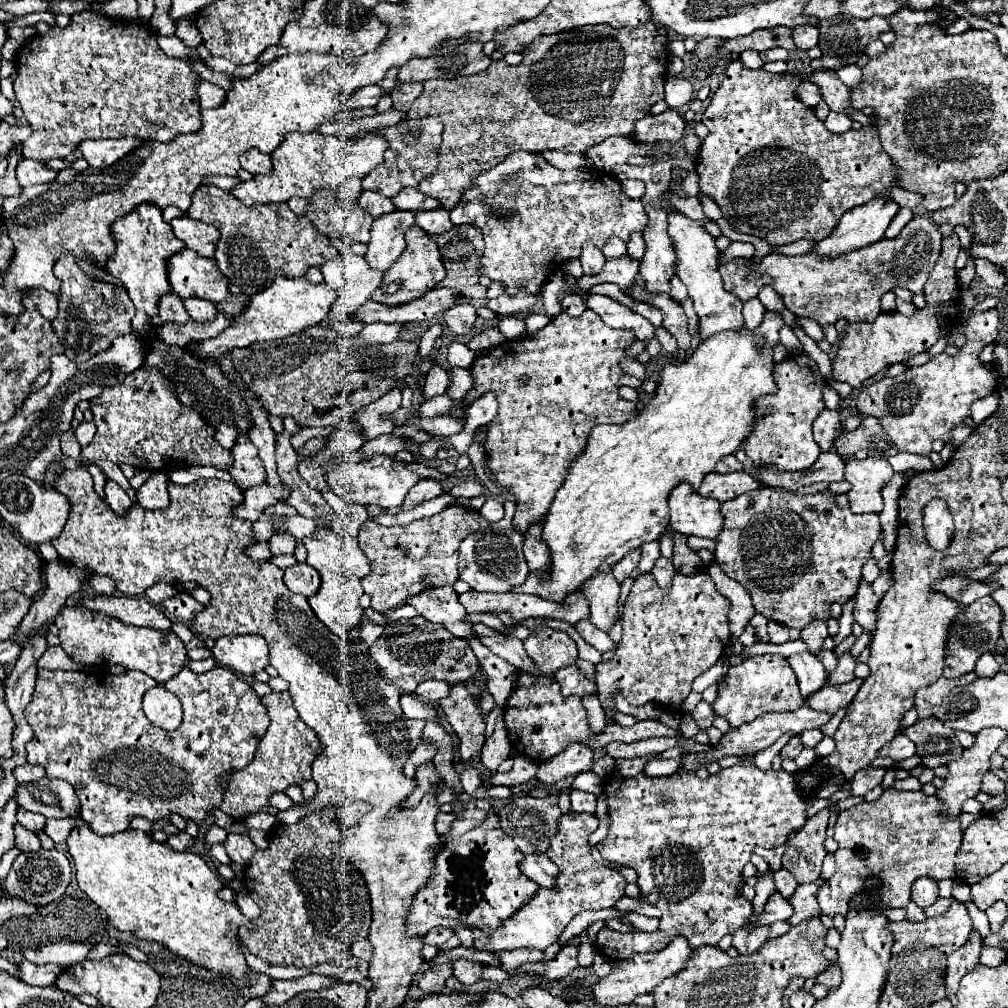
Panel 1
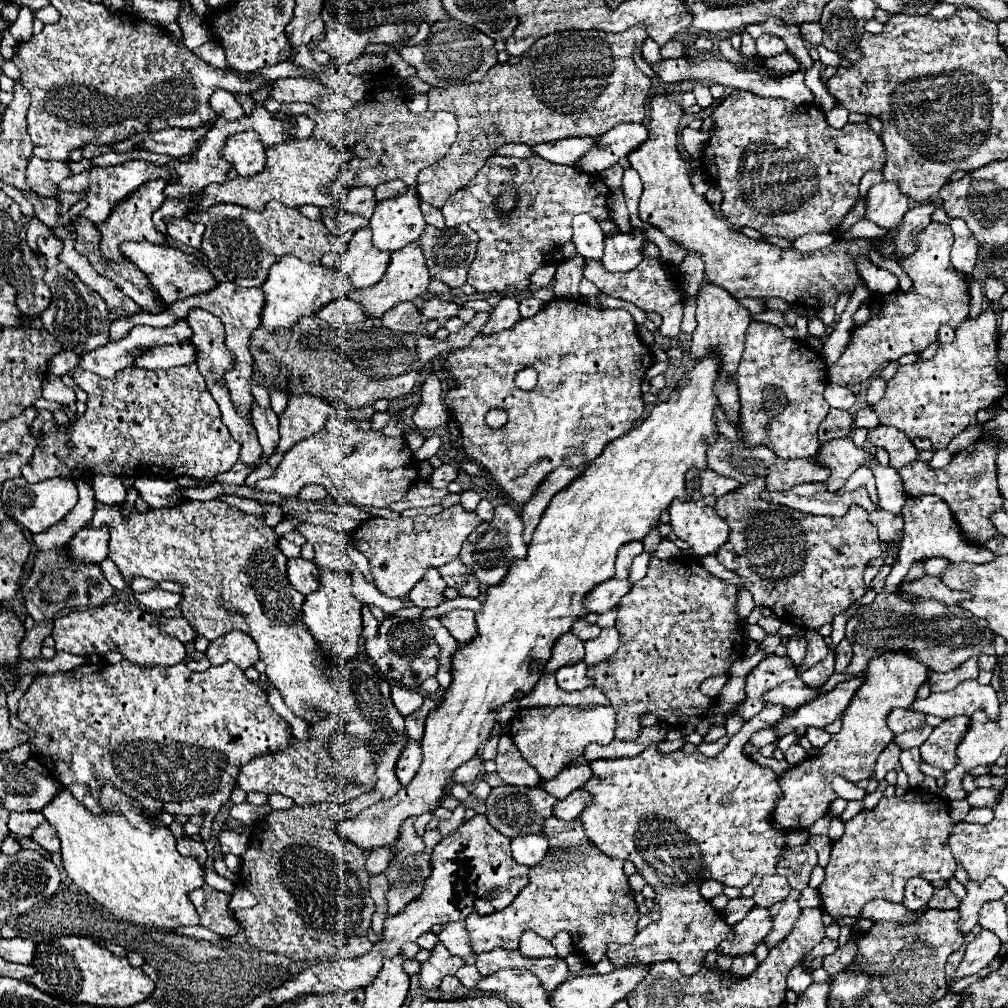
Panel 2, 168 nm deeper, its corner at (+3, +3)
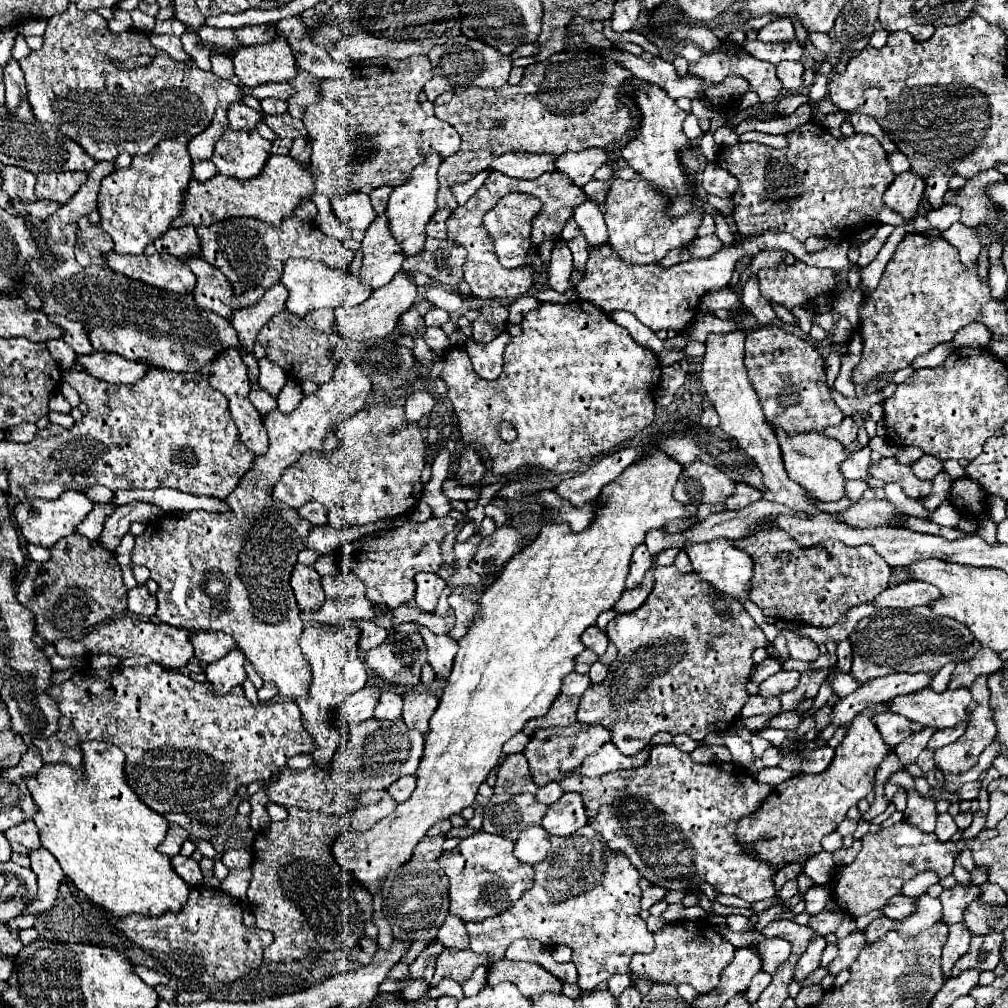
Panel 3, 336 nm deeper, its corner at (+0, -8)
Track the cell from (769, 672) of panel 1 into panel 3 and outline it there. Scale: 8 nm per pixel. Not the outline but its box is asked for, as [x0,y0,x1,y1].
[758,671,800,697]

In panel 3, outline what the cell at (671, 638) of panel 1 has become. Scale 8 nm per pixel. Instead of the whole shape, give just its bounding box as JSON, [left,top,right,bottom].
[578,565,766,755]

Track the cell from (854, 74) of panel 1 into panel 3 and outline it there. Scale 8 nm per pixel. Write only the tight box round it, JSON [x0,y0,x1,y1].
[810,75,830,101]

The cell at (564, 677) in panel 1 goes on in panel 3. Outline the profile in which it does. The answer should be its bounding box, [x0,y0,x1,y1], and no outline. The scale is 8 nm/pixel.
[562,671,590,697]

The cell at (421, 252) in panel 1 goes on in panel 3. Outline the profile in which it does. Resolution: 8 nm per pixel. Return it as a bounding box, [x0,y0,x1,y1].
[334,271,418,341]

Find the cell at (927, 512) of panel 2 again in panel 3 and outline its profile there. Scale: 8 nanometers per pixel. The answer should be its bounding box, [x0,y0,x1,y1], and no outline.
[922,471,952,511]

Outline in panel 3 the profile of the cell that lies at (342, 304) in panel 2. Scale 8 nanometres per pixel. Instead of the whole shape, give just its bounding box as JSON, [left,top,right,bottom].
[304,309,336,333]

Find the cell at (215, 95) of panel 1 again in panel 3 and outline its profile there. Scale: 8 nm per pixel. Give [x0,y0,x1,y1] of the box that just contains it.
[228,103,262,131]

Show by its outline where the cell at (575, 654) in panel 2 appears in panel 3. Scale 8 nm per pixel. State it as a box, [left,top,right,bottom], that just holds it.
[574,649,598,673]

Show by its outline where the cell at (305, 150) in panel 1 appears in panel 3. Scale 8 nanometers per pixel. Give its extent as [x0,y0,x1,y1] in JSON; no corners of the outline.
[172,155,314,227]

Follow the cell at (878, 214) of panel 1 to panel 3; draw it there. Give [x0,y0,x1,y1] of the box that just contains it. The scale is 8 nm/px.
[884,171,924,233]

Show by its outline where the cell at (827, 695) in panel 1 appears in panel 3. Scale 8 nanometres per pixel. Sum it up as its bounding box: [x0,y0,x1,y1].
[742,695,780,717]

